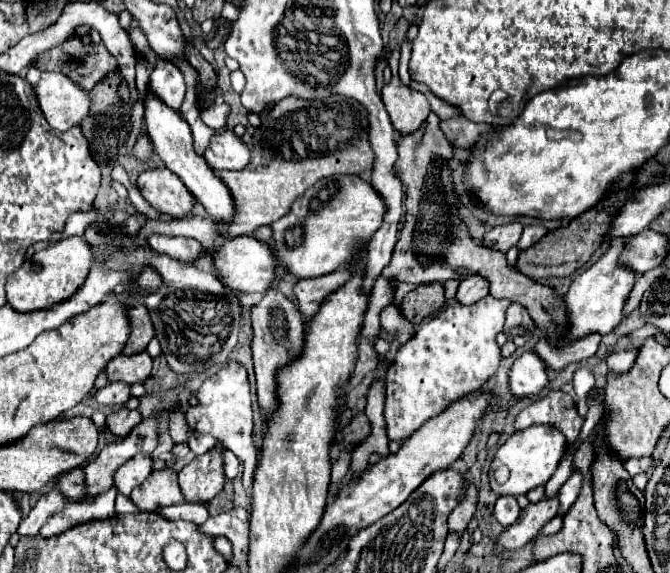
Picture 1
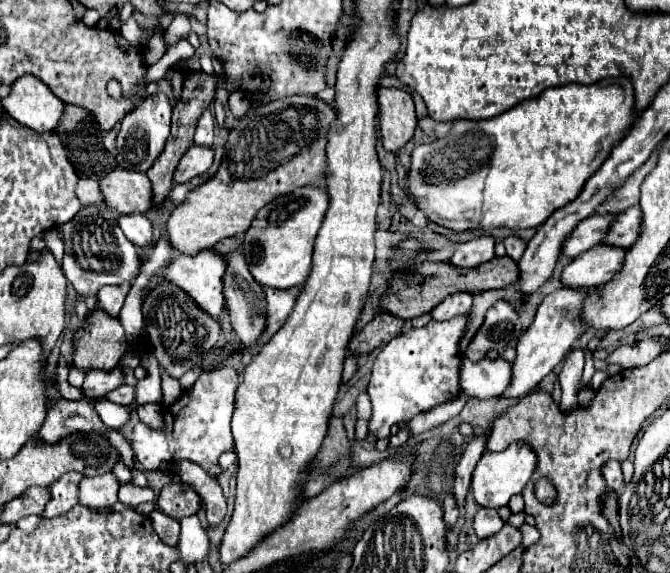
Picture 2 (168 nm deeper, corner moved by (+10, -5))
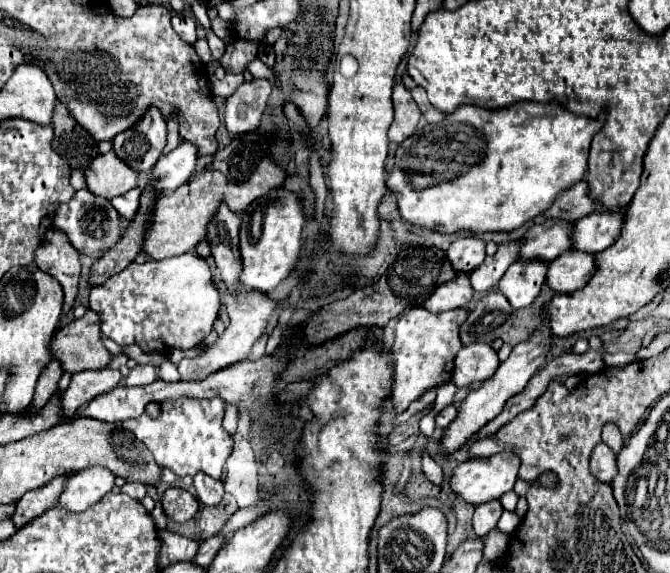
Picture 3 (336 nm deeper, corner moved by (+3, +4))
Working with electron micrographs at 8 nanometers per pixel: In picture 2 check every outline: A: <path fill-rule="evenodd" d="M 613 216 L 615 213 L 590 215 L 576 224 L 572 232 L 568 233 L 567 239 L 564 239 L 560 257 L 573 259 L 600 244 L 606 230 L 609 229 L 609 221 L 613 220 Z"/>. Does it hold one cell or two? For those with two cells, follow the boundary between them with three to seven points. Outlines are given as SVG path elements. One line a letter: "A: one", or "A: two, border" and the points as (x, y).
A: one

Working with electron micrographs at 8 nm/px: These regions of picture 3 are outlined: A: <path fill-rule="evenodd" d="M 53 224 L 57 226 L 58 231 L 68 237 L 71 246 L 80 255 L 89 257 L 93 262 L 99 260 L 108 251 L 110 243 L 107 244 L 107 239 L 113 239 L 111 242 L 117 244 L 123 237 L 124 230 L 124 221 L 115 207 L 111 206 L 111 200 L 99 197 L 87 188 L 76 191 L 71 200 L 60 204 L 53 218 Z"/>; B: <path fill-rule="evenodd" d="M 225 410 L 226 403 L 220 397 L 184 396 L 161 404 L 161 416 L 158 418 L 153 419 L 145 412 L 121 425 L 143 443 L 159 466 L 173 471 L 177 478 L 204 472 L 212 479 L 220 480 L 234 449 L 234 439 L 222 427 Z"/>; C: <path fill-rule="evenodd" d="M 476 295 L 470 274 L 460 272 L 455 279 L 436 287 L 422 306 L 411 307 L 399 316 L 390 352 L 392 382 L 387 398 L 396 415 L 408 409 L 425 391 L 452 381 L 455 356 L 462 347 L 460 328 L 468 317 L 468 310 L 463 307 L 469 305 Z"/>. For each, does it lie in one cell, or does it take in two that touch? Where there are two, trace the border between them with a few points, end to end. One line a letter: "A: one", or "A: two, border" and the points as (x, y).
A: one
B: one
C: two, border (421, 306), (431, 312), (442, 312), (458, 306), (462, 308)

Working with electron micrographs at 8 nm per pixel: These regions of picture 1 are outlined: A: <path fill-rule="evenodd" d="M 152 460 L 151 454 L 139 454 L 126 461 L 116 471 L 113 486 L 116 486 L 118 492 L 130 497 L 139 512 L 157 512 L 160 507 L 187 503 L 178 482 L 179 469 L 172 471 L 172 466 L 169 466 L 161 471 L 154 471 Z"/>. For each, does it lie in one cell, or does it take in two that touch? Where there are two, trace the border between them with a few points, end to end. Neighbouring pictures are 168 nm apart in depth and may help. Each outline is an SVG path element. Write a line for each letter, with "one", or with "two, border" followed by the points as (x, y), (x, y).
A: two, border (153, 470), (130, 492), (130, 496)

